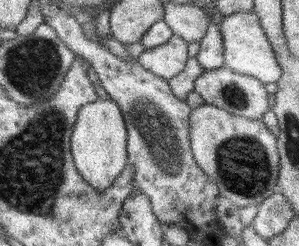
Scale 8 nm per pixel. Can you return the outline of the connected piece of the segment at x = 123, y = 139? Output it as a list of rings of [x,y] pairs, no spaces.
[[[97,97],[95,101],[81,106],[70,139],[70,148],[77,171],[82,178],[97,191],[105,191],[125,169],[127,163],[127,138],[128,133],[119,106],[108,99]]]

